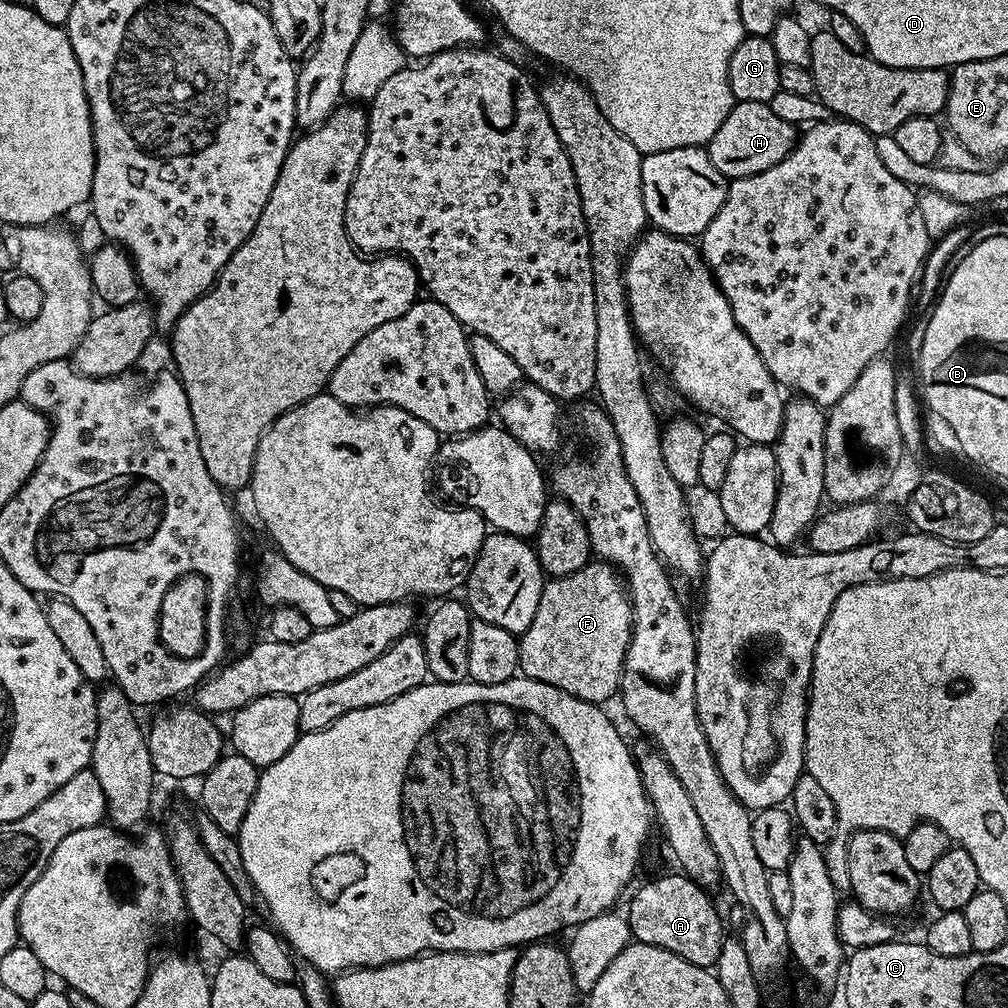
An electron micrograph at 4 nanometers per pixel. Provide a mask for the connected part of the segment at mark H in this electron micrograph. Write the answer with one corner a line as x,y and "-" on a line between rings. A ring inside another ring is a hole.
736,102
730,114
726,114
726,122
718,126
718,134
708,140
706,151
710,162
718,166
720,173
734,181
743,176
762,174
762,170
770,170
770,166
778,166
782,158
792,153
797,139
797,125
778,118
769,103

